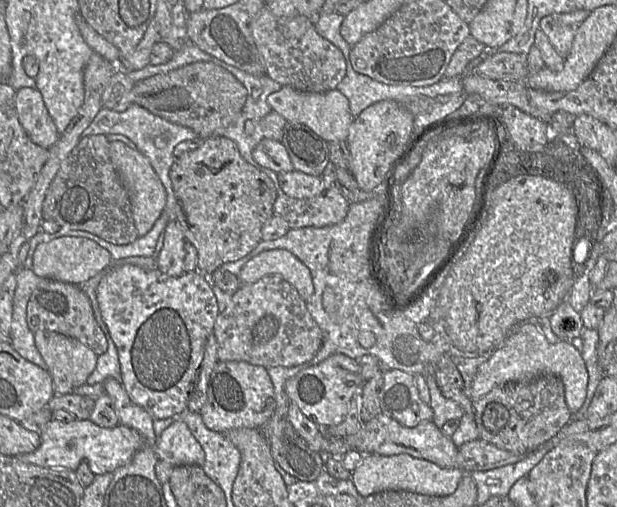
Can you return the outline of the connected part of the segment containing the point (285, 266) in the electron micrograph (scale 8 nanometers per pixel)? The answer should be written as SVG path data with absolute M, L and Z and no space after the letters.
M284 249L265 251L250 260L239 275L241 285L253 284L266 276L279 275L296 288L309 302L314 284L309 268L294 254Z

